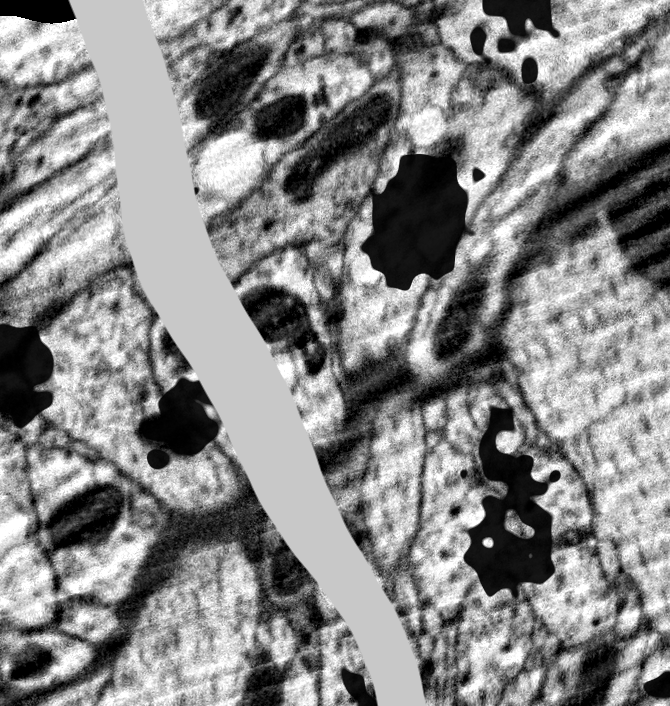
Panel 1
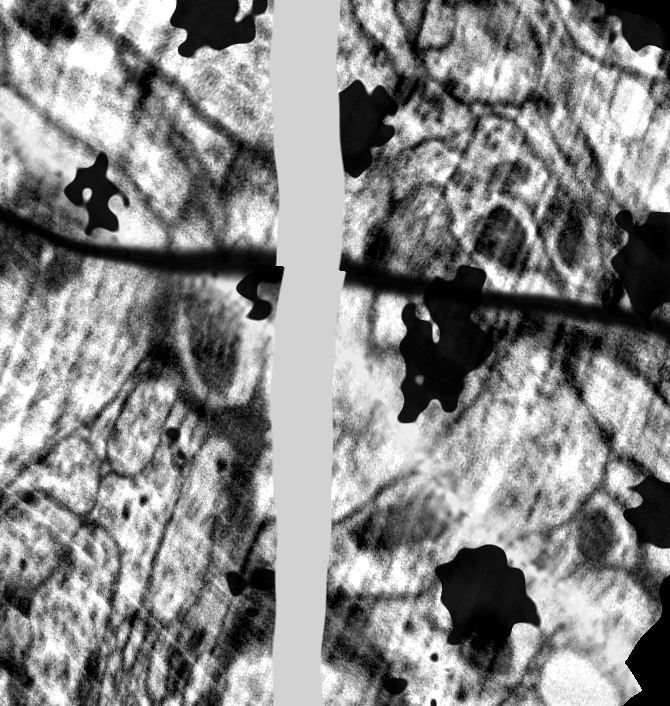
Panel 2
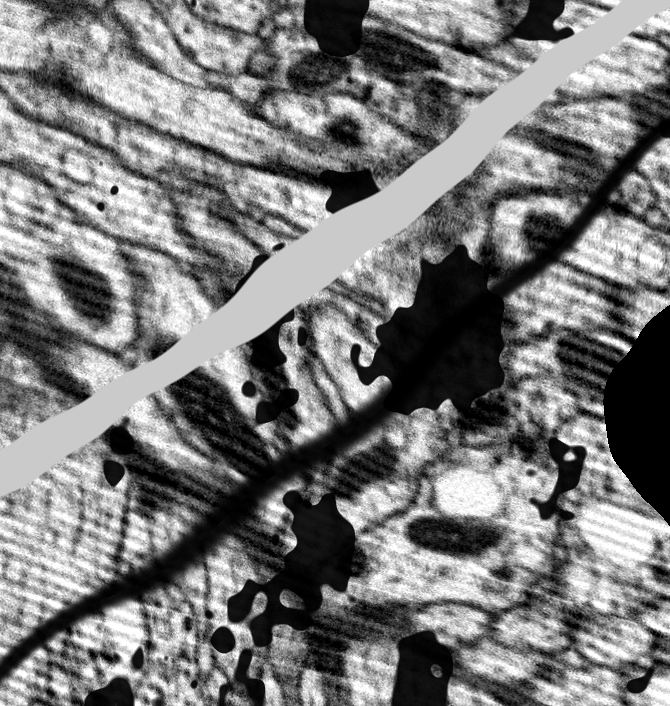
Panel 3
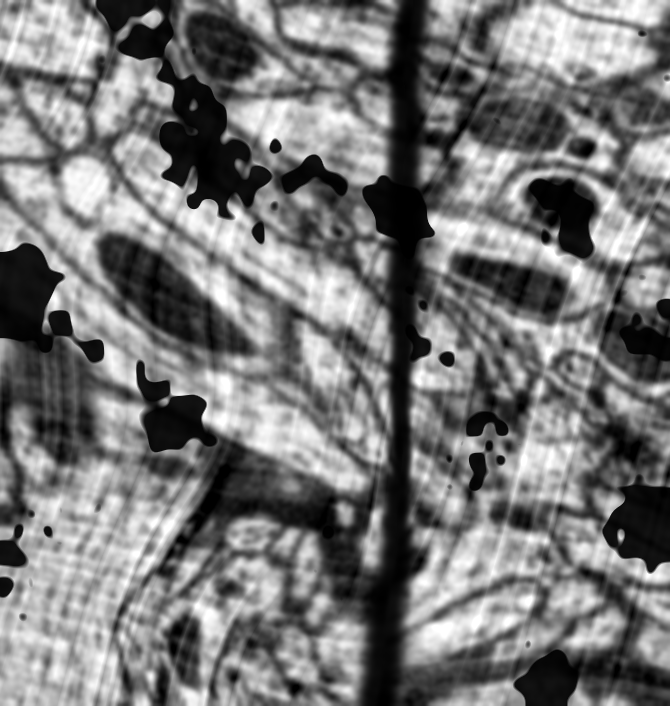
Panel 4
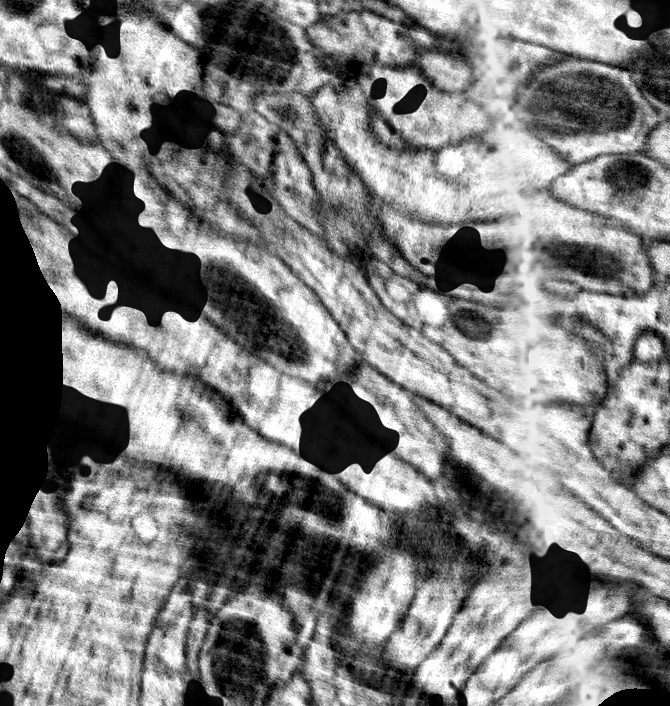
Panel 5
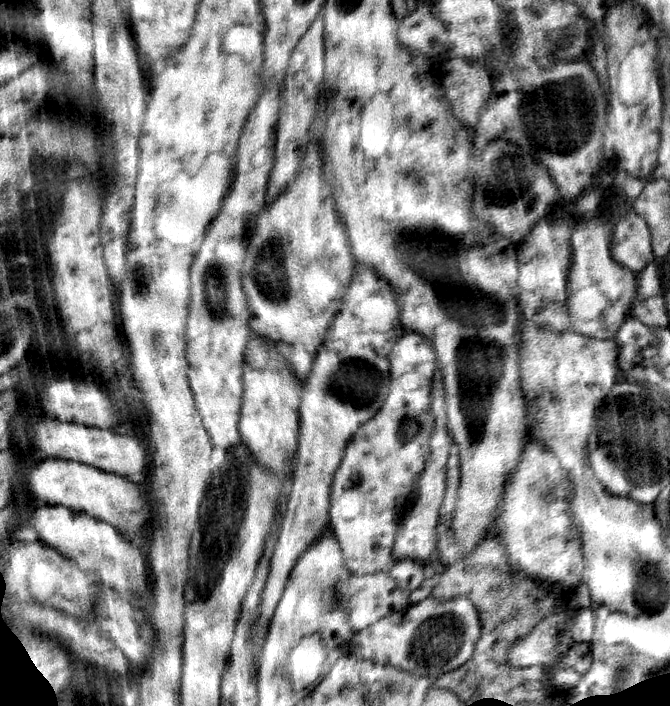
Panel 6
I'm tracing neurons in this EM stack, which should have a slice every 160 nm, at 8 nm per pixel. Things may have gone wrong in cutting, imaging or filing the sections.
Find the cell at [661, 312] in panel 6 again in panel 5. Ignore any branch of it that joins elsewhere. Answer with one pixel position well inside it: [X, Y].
[451, 74]

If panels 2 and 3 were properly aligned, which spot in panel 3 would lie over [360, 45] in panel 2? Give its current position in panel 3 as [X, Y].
[106, 6]

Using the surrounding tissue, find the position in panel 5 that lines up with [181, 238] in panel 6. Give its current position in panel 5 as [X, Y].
[235, 433]

